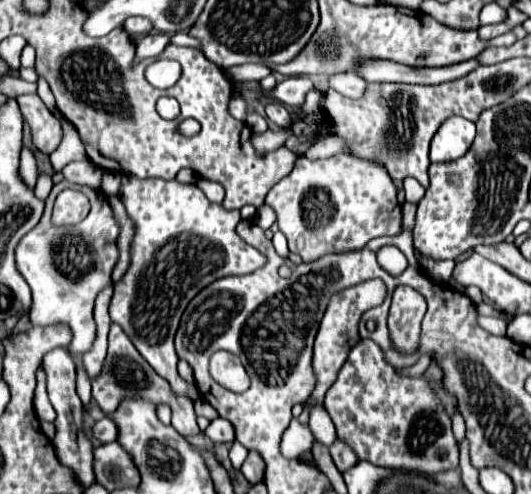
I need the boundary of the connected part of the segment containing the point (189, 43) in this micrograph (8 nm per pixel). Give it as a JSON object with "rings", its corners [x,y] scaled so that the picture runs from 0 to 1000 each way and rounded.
{"rings":[[[331,67],[331,71],[324,71],[324,87],[328,91],[347,91],[347,95],[377,99],[377,83],[373,79],[362,79],[354,67]]]}

